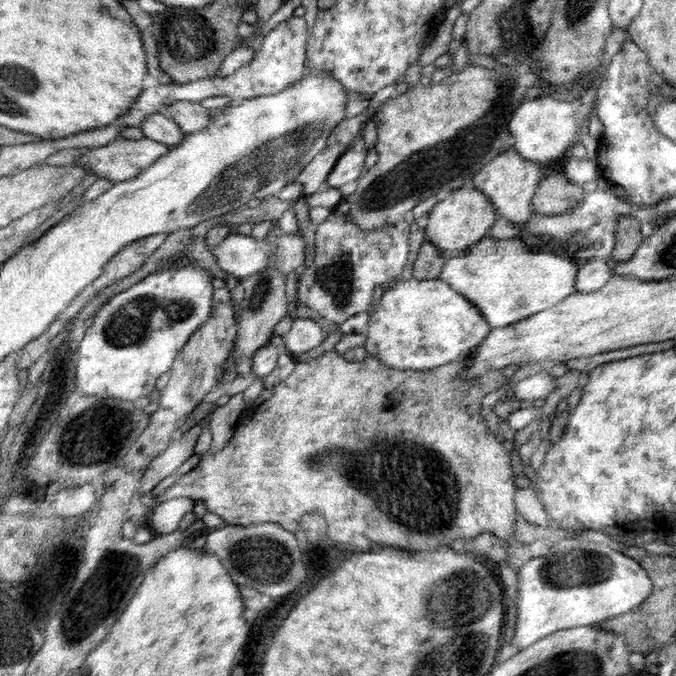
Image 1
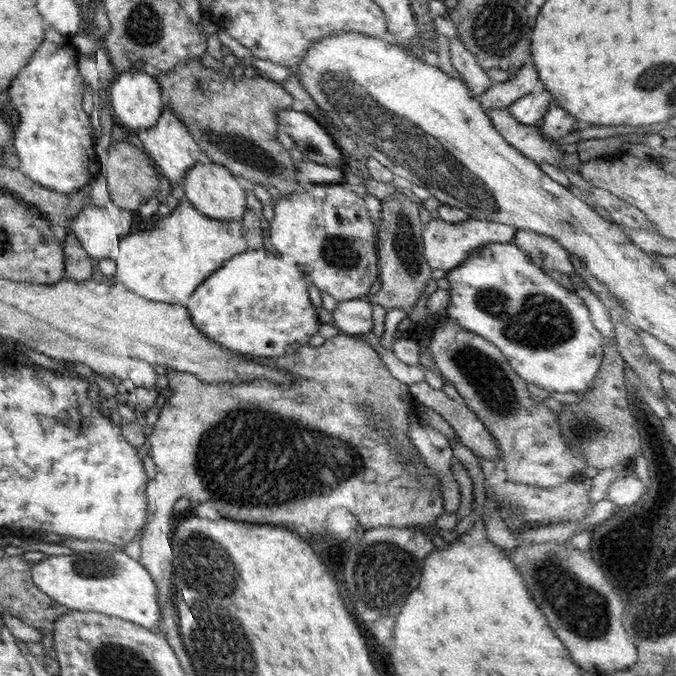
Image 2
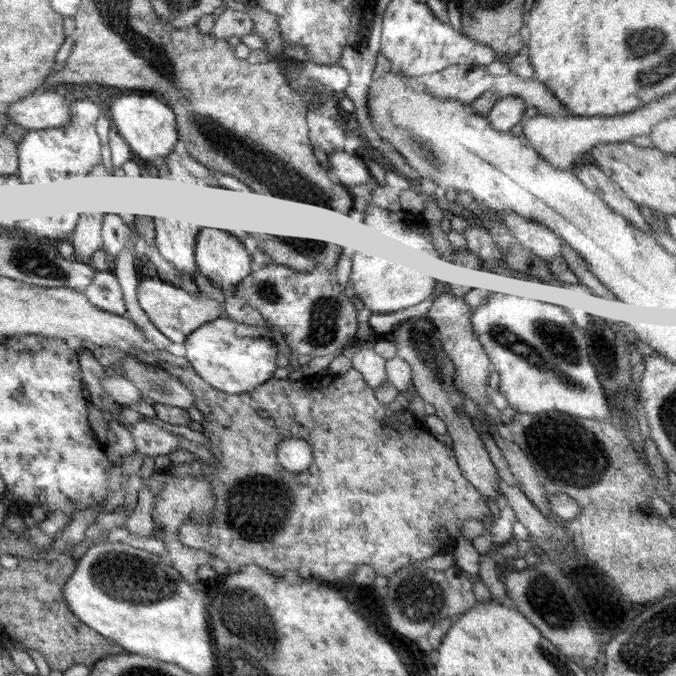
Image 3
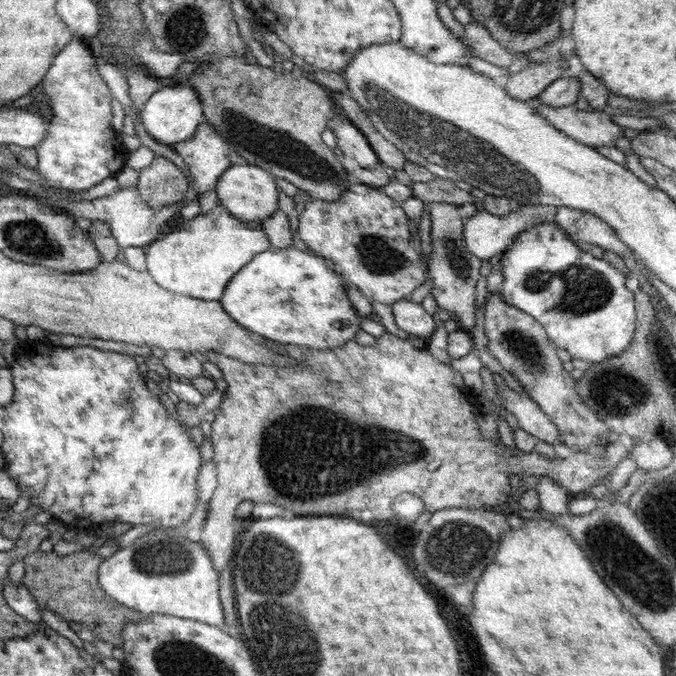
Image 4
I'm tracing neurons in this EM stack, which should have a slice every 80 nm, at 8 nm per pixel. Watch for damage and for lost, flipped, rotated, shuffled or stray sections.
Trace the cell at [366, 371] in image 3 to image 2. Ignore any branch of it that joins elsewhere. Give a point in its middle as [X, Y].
[355, 317]

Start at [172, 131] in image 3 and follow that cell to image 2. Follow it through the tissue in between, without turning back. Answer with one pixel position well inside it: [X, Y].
[136, 98]

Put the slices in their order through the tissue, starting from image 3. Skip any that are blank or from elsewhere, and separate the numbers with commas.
3, 1, 4, 2

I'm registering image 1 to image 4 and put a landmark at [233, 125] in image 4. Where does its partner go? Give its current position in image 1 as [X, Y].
[476, 143]

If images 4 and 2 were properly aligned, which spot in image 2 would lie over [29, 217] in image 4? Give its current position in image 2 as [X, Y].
[6, 221]

